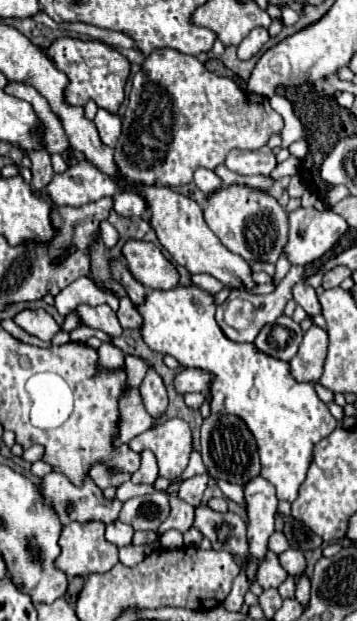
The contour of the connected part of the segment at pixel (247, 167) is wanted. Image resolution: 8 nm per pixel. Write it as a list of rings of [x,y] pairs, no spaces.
[[[263,146],[259,150],[233,150],[227,160],[225,166],[241,176],[249,176],[249,174],[269,174],[275,168],[277,160],[271,152],[269,146]]]

